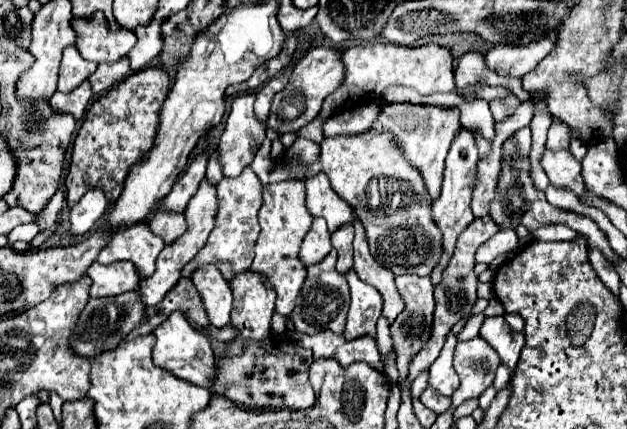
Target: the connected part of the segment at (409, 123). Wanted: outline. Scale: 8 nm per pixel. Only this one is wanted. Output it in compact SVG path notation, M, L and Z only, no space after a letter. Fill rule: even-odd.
M386 105L382 115L374 121L372 129L376 131L392 131L398 139L398 143L404 147L404 155L408 157L408 161L412 161L412 165L416 165L426 181L426 187L432 195L432 199L436 199L440 195L440 185L442 185L442 171L444 171L444 159L448 155L452 137L456 135L456 129L460 129L460 109L458 107L448 107L448 109L440 109L440 107L430 107L428 111L406 111L404 115L392 115L392 105Z

